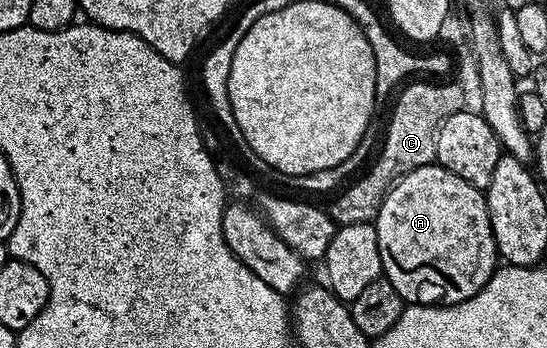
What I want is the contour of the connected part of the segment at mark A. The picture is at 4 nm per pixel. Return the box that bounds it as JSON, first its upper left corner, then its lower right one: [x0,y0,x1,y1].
[375,162,499,305]

